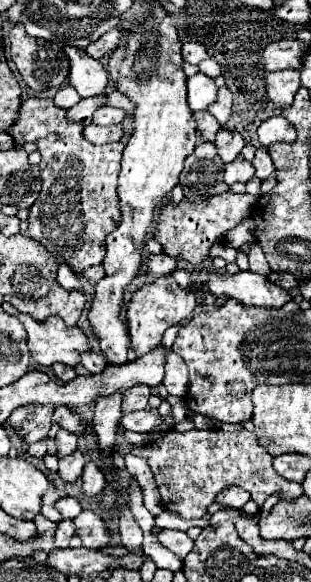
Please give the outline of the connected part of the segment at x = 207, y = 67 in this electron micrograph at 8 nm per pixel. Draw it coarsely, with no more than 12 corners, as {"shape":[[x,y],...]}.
{"shape":[[205,59],[197,67],[207,77],[221,73],[215,59]]}

